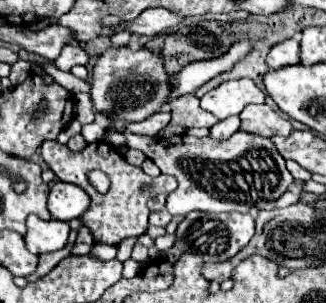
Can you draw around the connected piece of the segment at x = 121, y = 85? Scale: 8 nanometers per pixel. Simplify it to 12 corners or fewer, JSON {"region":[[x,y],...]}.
{"region":[[107,48],[95,106],[119,130],[169,102],[169,74],[147,48]]}

